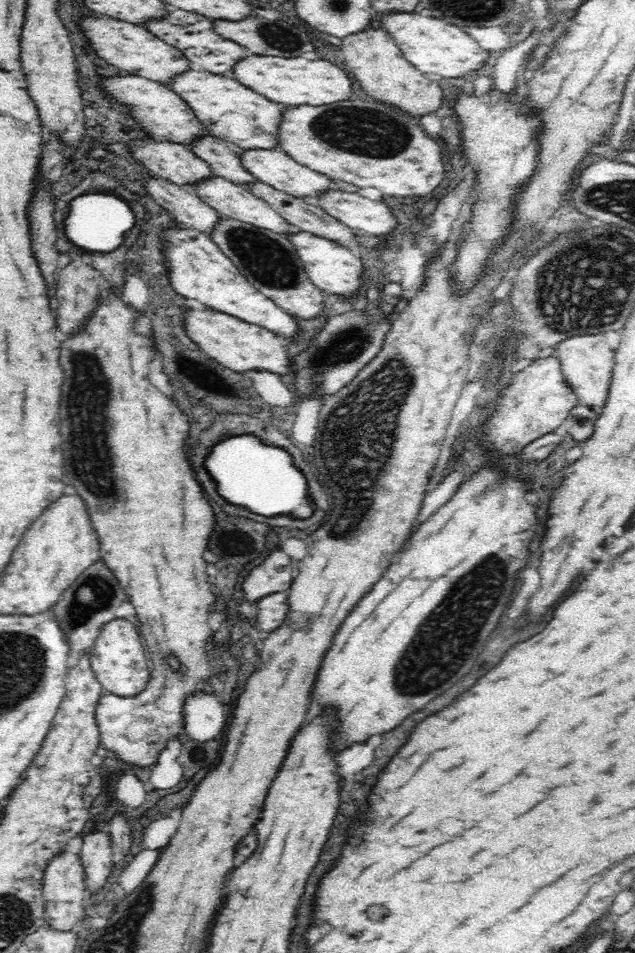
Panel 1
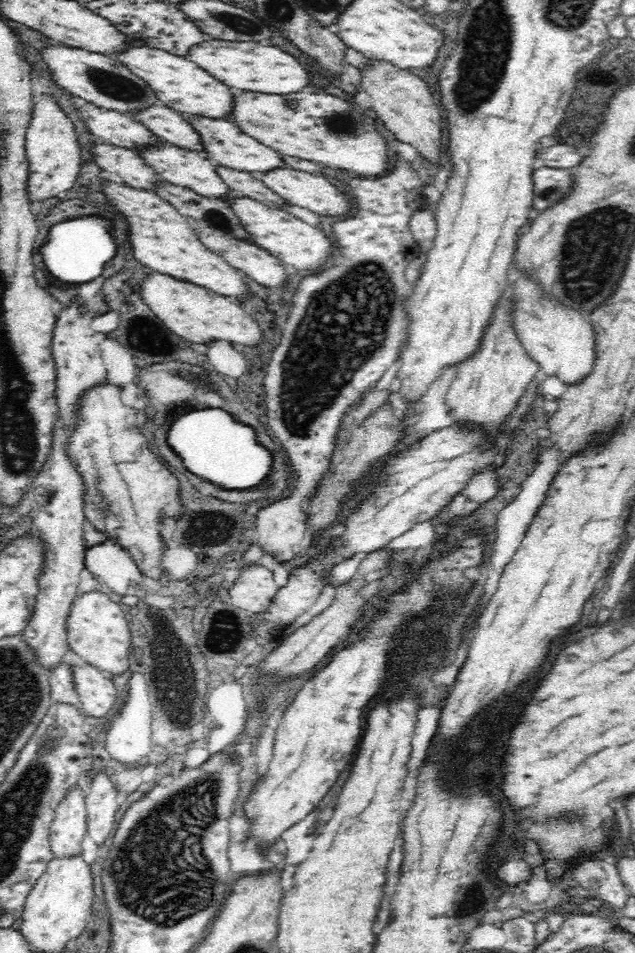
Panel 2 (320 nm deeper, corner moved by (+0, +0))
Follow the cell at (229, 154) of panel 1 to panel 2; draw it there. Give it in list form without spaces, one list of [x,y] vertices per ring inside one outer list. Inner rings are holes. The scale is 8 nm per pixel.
[[[152,106],[131,117],[145,124],[152,133],[167,143],[204,155],[206,145],[194,125],[188,121],[188,116],[183,113],[166,106]]]

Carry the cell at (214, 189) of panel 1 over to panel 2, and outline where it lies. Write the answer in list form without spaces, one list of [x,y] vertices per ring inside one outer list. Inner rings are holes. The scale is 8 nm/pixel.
[[[167,143],[166,146],[158,146],[158,148],[151,148],[150,146],[140,156],[156,171],[159,180],[164,183],[174,184],[180,188],[187,188],[193,194],[199,194],[206,198],[215,198],[226,203],[230,202],[230,198],[236,197],[233,190],[218,175],[216,164],[201,153],[184,150]]]

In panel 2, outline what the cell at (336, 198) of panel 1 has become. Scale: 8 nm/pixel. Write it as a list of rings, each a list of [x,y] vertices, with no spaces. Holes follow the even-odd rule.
[[[289,167],[280,168],[280,170],[274,170],[274,172],[268,172],[268,174],[259,174],[257,177],[264,181],[276,192],[276,194],[284,197],[284,200],[290,202],[290,204],[296,204],[320,214],[322,216],[350,216],[354,206],[349,193],[340,192],[340,188],[332,184],[321,173],[308,173],[306,171],[292,169]]]

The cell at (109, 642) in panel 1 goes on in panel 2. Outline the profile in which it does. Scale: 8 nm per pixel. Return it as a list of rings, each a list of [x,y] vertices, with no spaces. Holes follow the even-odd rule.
[[[89,591],[78,596],[72,604],[66,624],[67,643],[86,664],[108,676],[122,676],[130,670],[132,633],[122,604],[116,603],[102,591]]]

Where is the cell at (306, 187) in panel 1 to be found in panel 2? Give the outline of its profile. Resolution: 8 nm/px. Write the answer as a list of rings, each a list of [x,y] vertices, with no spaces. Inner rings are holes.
[[[188,116],[188,121],[194,125],[202,137],[204,145],[206,145],[204,155],[216,165],[255,175],[268,174],[268,172],[274,172],[274,170],[285,167],[284,160],[282,160],[279,152],[242,131],[235,122],[212,120],[201,118],[201,116]]]

